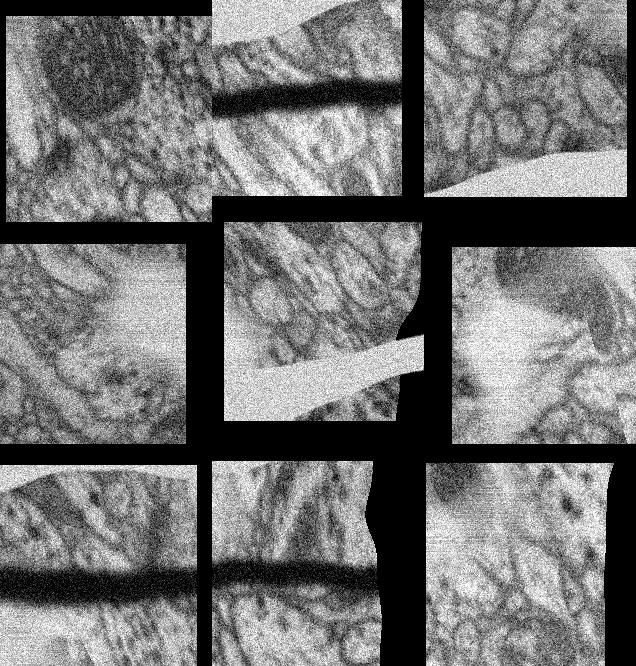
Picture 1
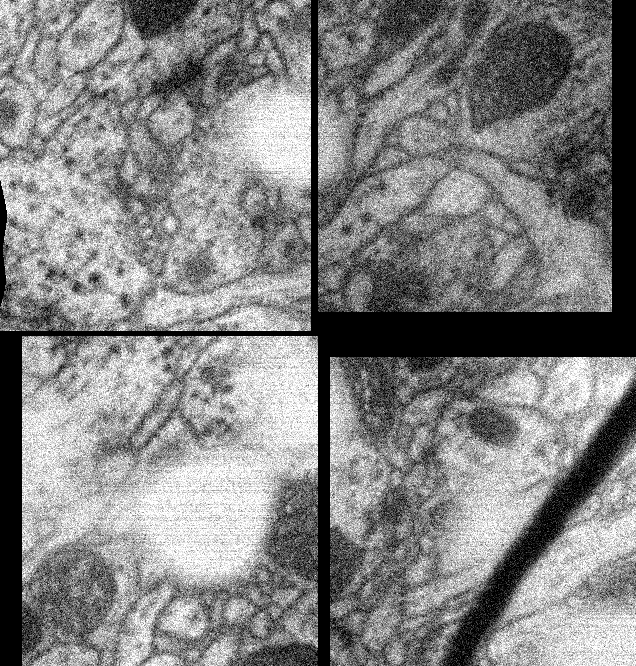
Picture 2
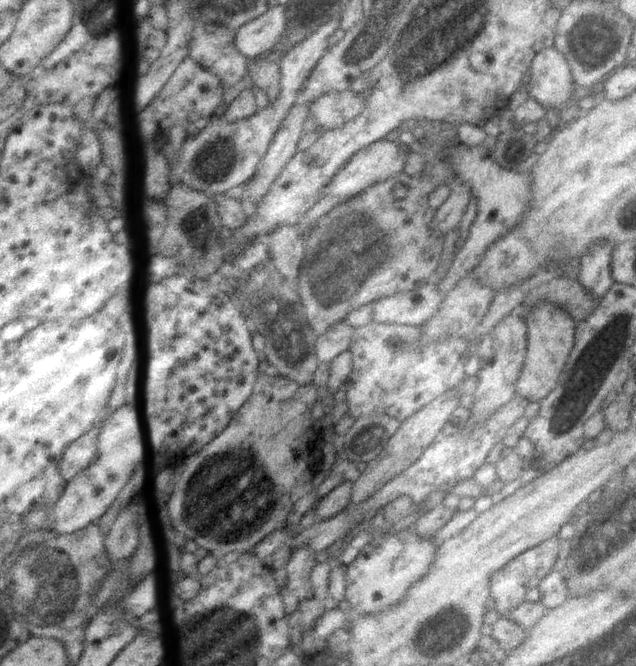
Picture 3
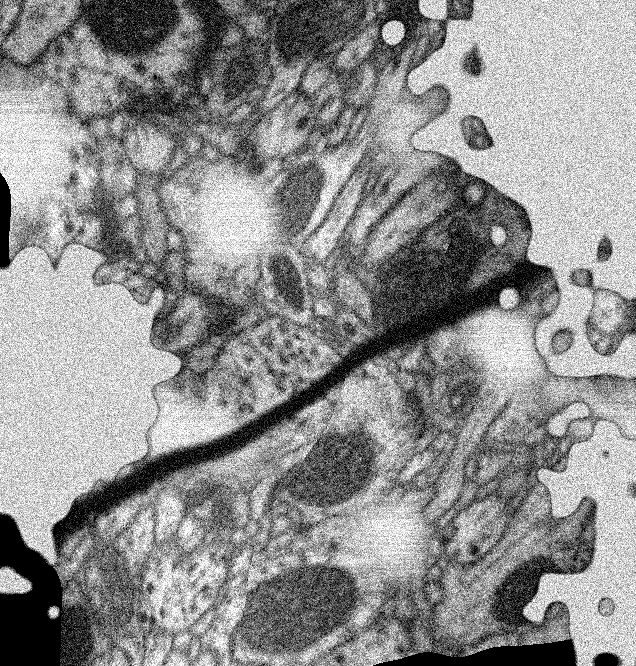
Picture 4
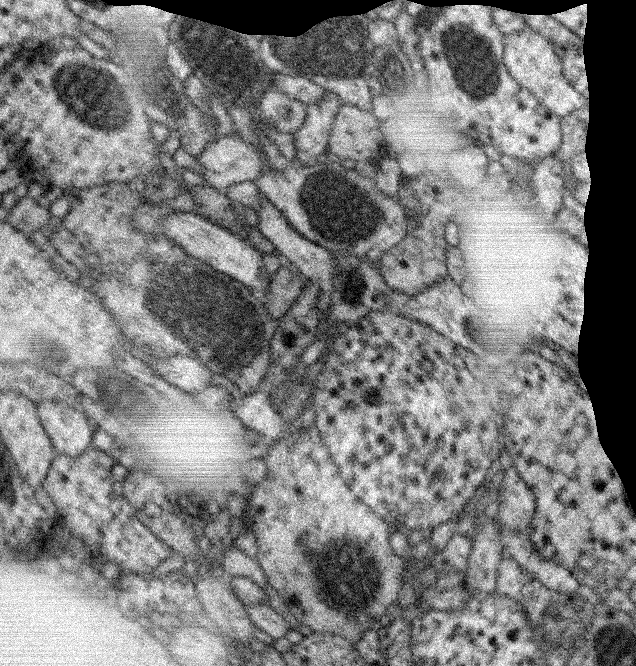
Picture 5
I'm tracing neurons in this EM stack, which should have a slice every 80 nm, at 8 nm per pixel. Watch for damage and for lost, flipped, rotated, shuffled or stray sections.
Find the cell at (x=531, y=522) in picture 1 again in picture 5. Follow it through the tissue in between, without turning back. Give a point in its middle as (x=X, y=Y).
(x=515, y=506)

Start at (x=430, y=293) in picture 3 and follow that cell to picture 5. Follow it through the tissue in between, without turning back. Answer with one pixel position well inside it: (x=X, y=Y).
(x=183, y=372)

